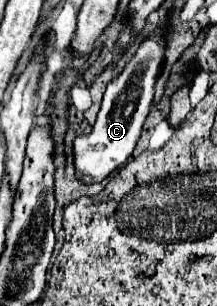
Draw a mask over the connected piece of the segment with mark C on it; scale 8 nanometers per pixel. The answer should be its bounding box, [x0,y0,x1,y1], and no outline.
[73,19,169,183]

